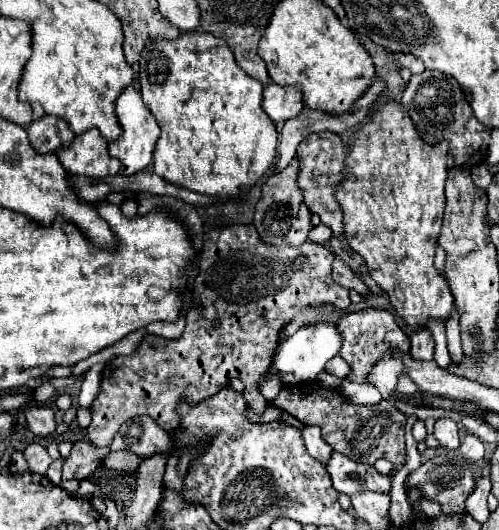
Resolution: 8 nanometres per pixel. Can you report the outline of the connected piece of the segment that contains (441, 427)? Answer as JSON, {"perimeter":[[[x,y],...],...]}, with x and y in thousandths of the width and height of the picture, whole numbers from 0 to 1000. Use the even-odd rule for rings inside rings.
{"perimeter":[[[890,787],[890,791],[878,791],[874,794],[874,806],[870,806],[870,825],[878,828],[882,843],[898,855],[910,855],[918,851],[922,843],[922,825],[918,825],[918,802],[914,794]]]}

